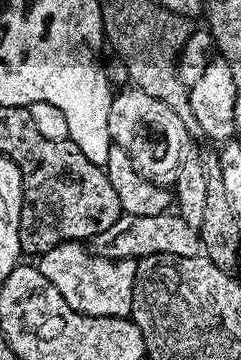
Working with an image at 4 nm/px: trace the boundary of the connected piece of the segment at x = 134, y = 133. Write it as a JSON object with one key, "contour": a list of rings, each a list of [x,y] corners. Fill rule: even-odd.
{"contour":[[[123,87],[119,90],[112,96],[109,107],[109,135],[112,142],[124,149],[140,173],[150,181],[163,183],[166,177],[167,180],[174,178],[189,141],[189,134],[181,119],[177,119],[177,111],[173,111],[173,107],[165,107],[161,99],[153,99],[153,95],[145,95],[145,91],[140,89]]]}

